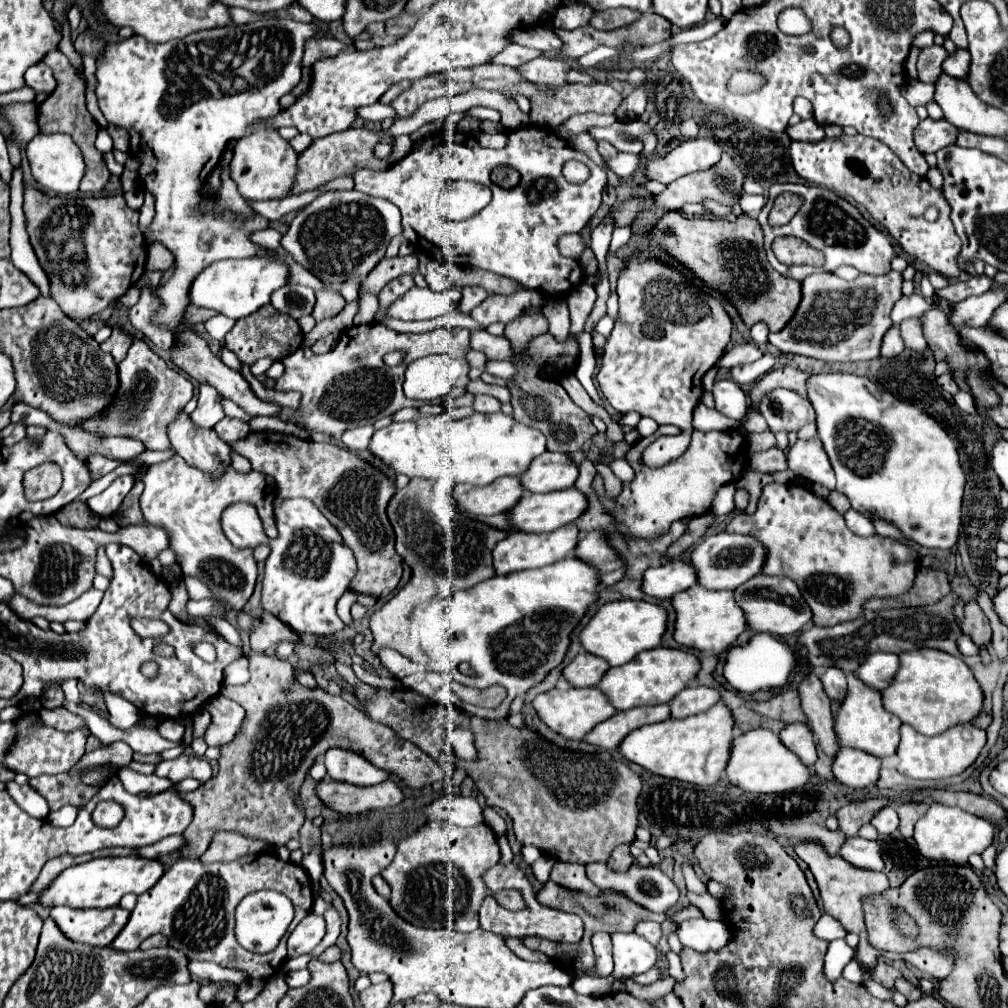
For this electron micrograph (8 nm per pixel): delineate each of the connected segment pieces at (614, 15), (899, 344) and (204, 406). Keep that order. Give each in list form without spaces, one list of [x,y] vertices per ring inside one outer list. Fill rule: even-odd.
[[[614,8],[614,10],[604,10],[604,12],[594,12],[592,26],[598,30],[614,30],[614,28],[632,24],[638,18],[640,18],[640,12],[636,12],[636,10]]]
[[[892,326],[892,328],[884,334],[880,354],[886,356],[886,358],[894,358],[894,356],[898,356],[902,350],[904,350],[904,340],[902,340],[902,336],[900,336],[900,328],[898,328],[898,326]]]
[[[200,384],[198,406],[190,414],[190,420],[198,428],[214,428],[222,418],[224,418],[224,410],[220,406],[220,394],[212,386]]]

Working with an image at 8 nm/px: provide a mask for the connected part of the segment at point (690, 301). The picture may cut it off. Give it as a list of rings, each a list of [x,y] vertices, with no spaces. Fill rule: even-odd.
[[[648,254],[632,256],[626,270],[618,278],[620,312],[612,334],[604,346],[598,384],[610,406],[622,414],[634,410],[658,424],[674,424],[684,432],[692,432],[692,412],[702,396],[702,376],[722,358],[730,342],[732,320],[724,312],[720,300],[700,296],[694,286],[684,286],[680,272],[656,262]]]

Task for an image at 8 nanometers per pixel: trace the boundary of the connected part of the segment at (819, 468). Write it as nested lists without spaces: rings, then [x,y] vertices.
[[[812,438],[808,442],[798,440],[788,450],[788,468],[804,482],[810,482],[810,484],[818,482],[830,490],[836,488],[834,470],[818,438]]]

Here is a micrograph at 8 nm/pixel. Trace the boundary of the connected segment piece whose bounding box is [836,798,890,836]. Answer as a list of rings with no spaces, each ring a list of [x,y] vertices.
[[[866,798],[866,800],[858,800],[840,808],[836,812],[840,830],[846,836],[858,836],[858,830],[872,820],[872,814],[888,804],[890,804],[888,798]]]

